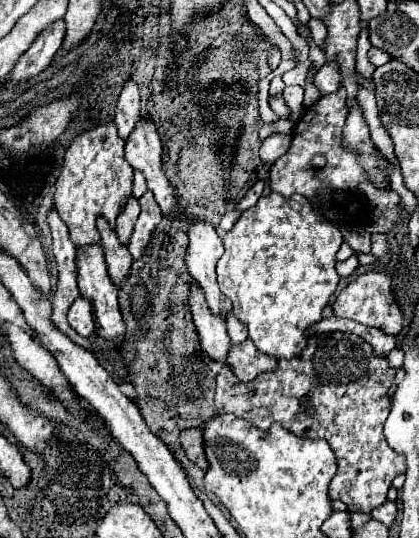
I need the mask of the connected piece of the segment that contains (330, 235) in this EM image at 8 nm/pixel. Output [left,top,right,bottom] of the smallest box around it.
[216,192,342,358]

